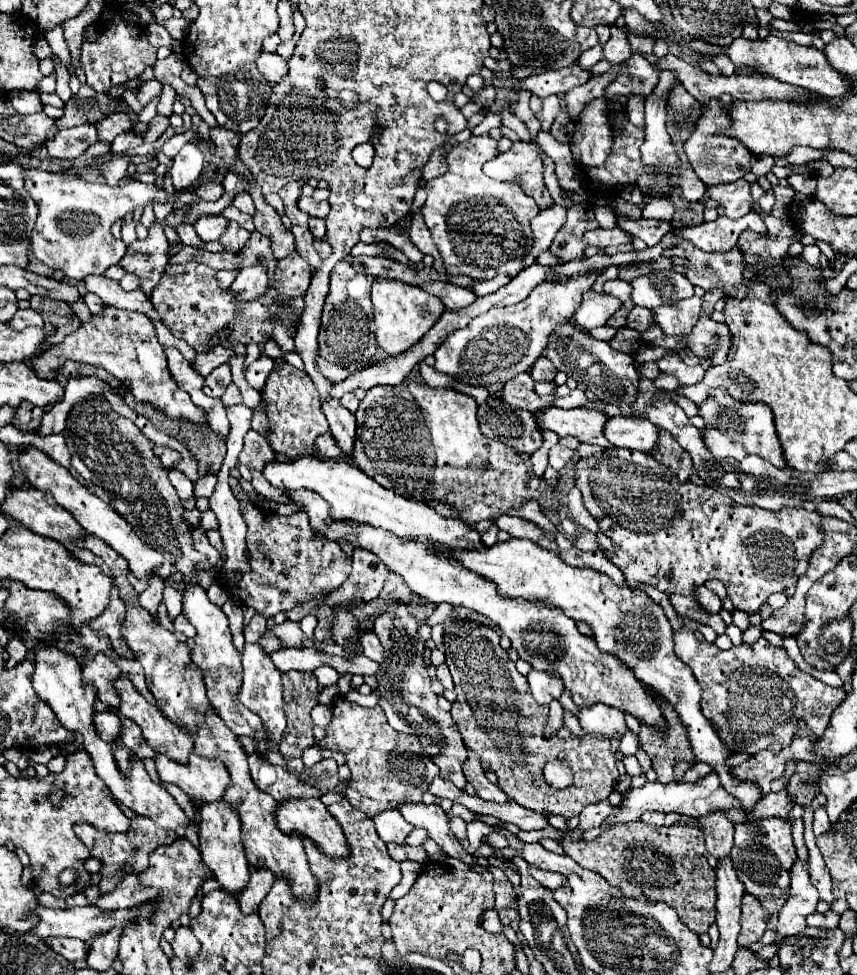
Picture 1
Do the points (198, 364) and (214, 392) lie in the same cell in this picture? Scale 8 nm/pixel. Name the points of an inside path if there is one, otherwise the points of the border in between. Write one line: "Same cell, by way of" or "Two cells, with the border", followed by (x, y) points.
Two cells, with the border (204, 377), (211, 374), (211, 372), (213, 372), (215, 368), (221, 366), (221, 364), (231, 363)

